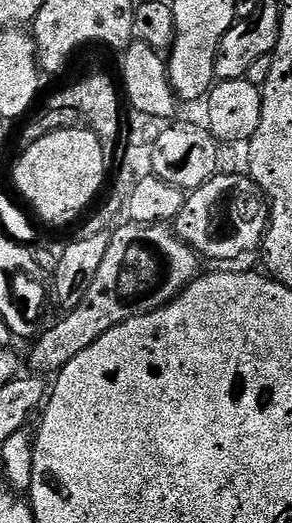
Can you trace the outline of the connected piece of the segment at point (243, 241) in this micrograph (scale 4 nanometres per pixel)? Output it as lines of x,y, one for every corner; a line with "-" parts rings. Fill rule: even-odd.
217,173
206,185
185,198
182,213
174,221
174,230
205,260
240,259
251,251
261,250
270,222
267,195
247,174

